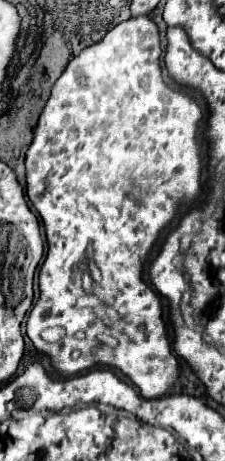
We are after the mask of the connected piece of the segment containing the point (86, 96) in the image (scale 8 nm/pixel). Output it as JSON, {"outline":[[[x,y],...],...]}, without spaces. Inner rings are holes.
{"outline":[[[136,16],[136,18],[128,18],[120,24],[116,24],[100,42],[96,42],[96,44],[84,48],[80,54],[76,54],[68,62],[62,76],[54,82],[52,94],[50,94],[50,98],[48,98],[48,102],[46,102],[46,106],[44,106],[40,118],[38,118],[38,124],[36,124],[36,130],[34,130],[34,140],[32,140],[32,144],[26,152],[26,194],[28,194],[30,202],[34,204],[36,212],[40,214],[40,218],[42,218],[42,224],[44,224],[44,230],[46,230],[46,240],[48,240],[48,254],[46,254],[46,260],[44,260],[44,264],[40,268],[40,276],[38,276],[40,298],[28,314],[26,328],[28,328],[28,338],[32,340],[36,350],[48,356],[52,368],[58,374],[72,376],[72,374],[80,374],[80,372],[86,372],[86,370],[92,370],[92,368],[98,368],[98,366],[108,366],[108,368],[114,366],[114,368],[122,370],[140,388],[142,396],[146,396],[146,398],[160,398],[176,386],[178,376],[180,376],[180,366],[178,366],[176,354],[170,348],[166,324],[160,316],[162,314],[162,302],[160,302],[158,294],[154,294],[154,290],[144,282],[142,270],[144,270],[144,264],[148,262],[150,252],[152,252],[152,244],[154,244],[152,236],[158,236],[158,234],[162,234],[164,228],[168,228],[168,224],[172,222],[178,206],[190,204],[190,202],[194,202],[192,196],[198,198],[202,194],[202,154],[200,154],[200,140],[198,140],[200,116],[202,116],[200,106],[196,104],[196,100],[192,96],[188,96],[180,88],[170,88],[164,82],[162,72],[160,72],[158,26],[148,16]],[[174,172],[178,174],[178,182],[172,182]],[[88,244],[94,244],[94,260],[102,260],[102,262],[110,260],[108,262],[108,280],[110,281],[102,280],[102,284],[94,284],[94,292],[84,296],[82,286],[74,284],[70,276],[72,276],[72,266],[86,252]]]}

